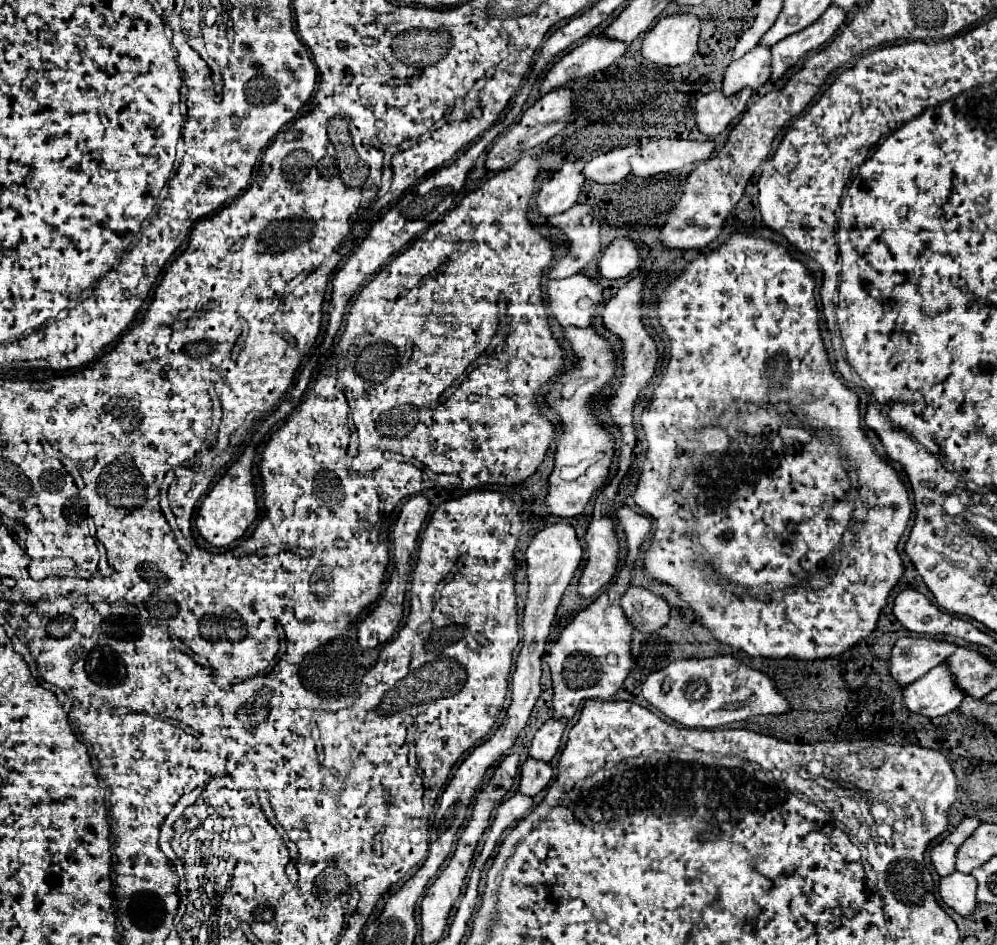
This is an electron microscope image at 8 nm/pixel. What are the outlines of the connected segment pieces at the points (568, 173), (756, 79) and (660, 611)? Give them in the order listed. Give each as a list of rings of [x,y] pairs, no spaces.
[[[568,161],[558,171],[554,171],[546,181],[542,181],[536,197],[536,211],[542,217],[564,213],[576,203],[582,185],[586,183],[586,177],[582,177],[582,169],[582,161]]]
[[[754,47],[746,57],[732,61],[722,79],[722,95],[732,97],[744,87],[758,89],[770,79],[770,49]]]
[[[628,587],[622,595],[620,605],[630,625],[644,633],[654,633],[668,623],[668,603],[644,587]]]

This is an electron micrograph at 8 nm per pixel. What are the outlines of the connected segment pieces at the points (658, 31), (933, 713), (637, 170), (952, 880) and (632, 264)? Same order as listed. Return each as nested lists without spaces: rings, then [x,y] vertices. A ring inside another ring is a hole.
[[[672,15],[672,17],[664,17],[660,19],[652,31],[646,33],[646,37],[642,39],[642,47],[640,47],[640,55],[658,65],[658,67],[678,67],[684,65],[692,59],[692,55],[696,53],[696,45],[698,45],[698,33],[700,33],[700,21],[694,15]]]
[[[944,665],[930,669],[924,677],[910,683],[902,691],[904,705],[918,715],[924,717],[942,717],[954,711],[964,699],[958,689],[954,689],[954,677]]]
[[[660,139],[640,147],[630,159],[636,177],[652,177],[658,173],[672,173],[684,165],[706,161],[712,157],[712,141],[686,141],[686,139]]]
[[[954,871],[940,879],[940,897],[942,901],[954,909],[956,913],[968,917],[976,909],[976,881],[972,875],[964,875]]]
[[[628,237],[614,239],[602,253],[598,261],[598,275],[604,279],[622,279],[628,277],[640,265],[640,255]]]

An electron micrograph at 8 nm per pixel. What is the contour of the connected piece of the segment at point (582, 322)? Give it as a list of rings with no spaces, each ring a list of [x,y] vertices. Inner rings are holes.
[[[574,275],[546,285],[550,315],[560,327],[588,327],[604,299],[604,287],[586,275]]]

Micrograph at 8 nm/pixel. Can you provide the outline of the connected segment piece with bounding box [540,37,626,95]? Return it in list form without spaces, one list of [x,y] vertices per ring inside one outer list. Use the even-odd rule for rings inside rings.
[[[588,37],[574,51],[566,53],[544,77],[540,95],[564,87],[568,81],[592,75],[610,67],[620,55],[626,53],[622,41],[604,41],[604,37]]]

